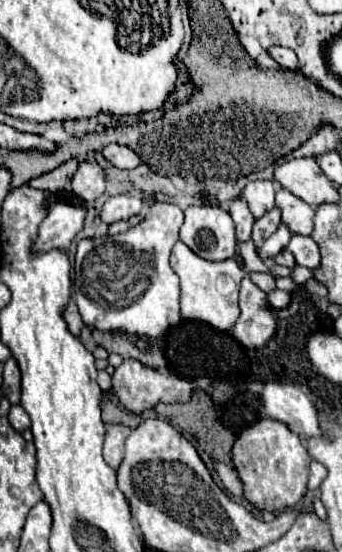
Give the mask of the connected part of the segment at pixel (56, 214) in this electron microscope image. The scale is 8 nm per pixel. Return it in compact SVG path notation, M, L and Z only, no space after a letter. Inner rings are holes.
M56 203L48 209L48 215L38 227L38 237L30 247L32 253L44 253L52 249L68 249L76 233L82 229L86 217L84 207Z

